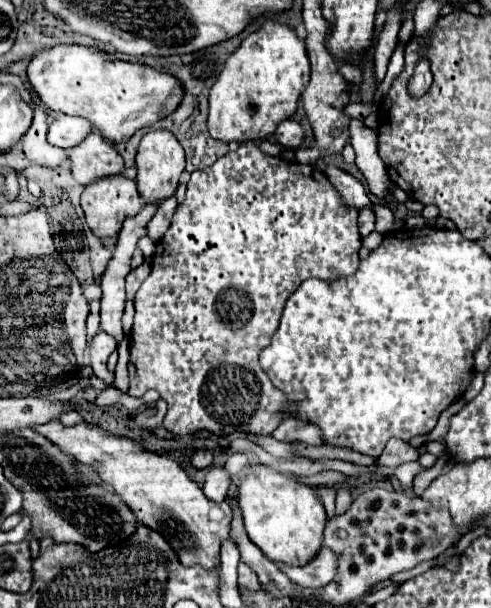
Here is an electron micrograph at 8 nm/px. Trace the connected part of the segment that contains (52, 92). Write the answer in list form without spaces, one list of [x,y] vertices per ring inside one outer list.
[[[57,44],[53,48],[41,48],[39,52],[35,52],[35,56],[29,62],[27,78],[29,78],[33,92],[39,96],[39,100],[47,108],[55,112],[87,118],[93,124],[93,128],[97,128],[105,138],[109,138],[115,144],[129,140],[139,128],[151,126],[157,120],[169,116],[175,110],[175,106],[181,102],[181,96],[183,96],[181,92],[183,86],[181,82],[177,82],[177,78],[163,74],[147,64],[123,62],[97,48],[87,48],[79,44]]]

